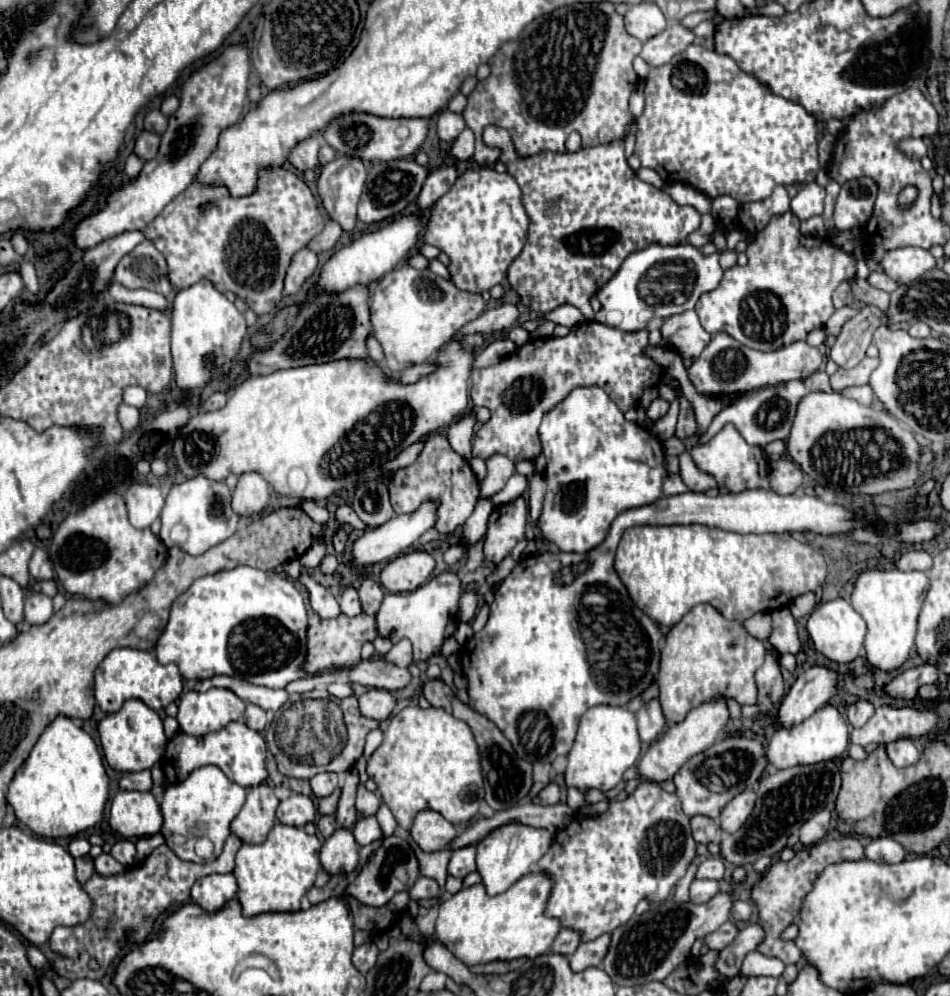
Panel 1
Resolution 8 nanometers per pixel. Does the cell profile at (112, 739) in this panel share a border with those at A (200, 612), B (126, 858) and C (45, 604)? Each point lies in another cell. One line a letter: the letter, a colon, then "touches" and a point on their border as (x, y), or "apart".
A: apart
B: apart
C: apart

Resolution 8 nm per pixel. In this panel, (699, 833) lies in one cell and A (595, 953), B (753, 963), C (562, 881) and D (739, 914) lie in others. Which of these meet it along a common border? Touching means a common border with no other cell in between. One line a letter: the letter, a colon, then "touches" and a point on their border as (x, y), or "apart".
A: apart
B: apart
C: touches (692, 834)
D: apart

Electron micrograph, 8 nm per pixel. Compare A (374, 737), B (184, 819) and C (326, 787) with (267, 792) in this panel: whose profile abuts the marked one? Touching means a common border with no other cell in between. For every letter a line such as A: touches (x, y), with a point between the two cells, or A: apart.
A: apart
B: touches (238, 812)
C: apart

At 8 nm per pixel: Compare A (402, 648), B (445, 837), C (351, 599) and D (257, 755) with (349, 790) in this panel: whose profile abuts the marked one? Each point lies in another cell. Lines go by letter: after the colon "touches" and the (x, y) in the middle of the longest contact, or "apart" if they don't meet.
A: apart
B: apart
C: apart
D: apart

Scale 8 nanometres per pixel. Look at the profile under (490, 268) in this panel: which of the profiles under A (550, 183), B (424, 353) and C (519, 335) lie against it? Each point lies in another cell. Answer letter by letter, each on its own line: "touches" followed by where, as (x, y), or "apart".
A: touches (529, 220)
B: touches (463, 289)
C: apart

